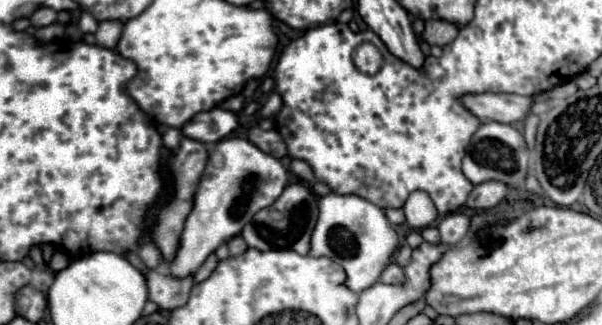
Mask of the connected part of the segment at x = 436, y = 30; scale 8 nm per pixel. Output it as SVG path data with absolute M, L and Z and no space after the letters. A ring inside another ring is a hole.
M433 19L433 21L427 21L425 23L425 29L421 33L421 39L427 43L427 45L437 45L437 47L445 47L447 43L451 43L455 39L455 35L459 33L459 29L447 21L439 21L439 19Z

